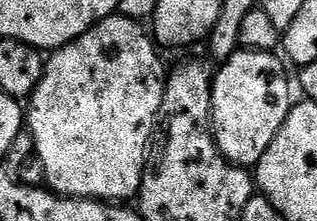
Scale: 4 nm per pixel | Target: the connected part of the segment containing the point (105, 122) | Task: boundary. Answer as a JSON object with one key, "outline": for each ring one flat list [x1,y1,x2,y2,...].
{"outline":[[124,16,105,18,48,55,43,76,27,99,27,133,33,137,44,185,54,194,117,204,140,191,145,155,155,134,166,79,163,70,161,74,158,47,146,27,144,30,141,26,140,21]]}

